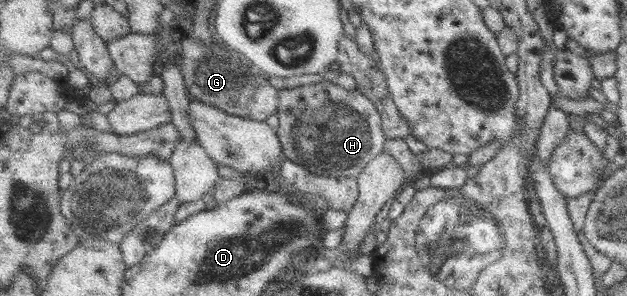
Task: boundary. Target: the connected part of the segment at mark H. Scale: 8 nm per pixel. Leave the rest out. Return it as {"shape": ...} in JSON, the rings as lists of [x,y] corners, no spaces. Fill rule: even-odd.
{"shape":[[[323,81],[321,84],[288,87],[282,91],[281,100],[282,105],[277,113],[280,119],[278,135],[282,140],[284,156],[313,173],[329,178],[355,178],[366,170],[370,162],[383,154],[388,139],[382,112],[362,91],[344,90],[333,82]]]}

